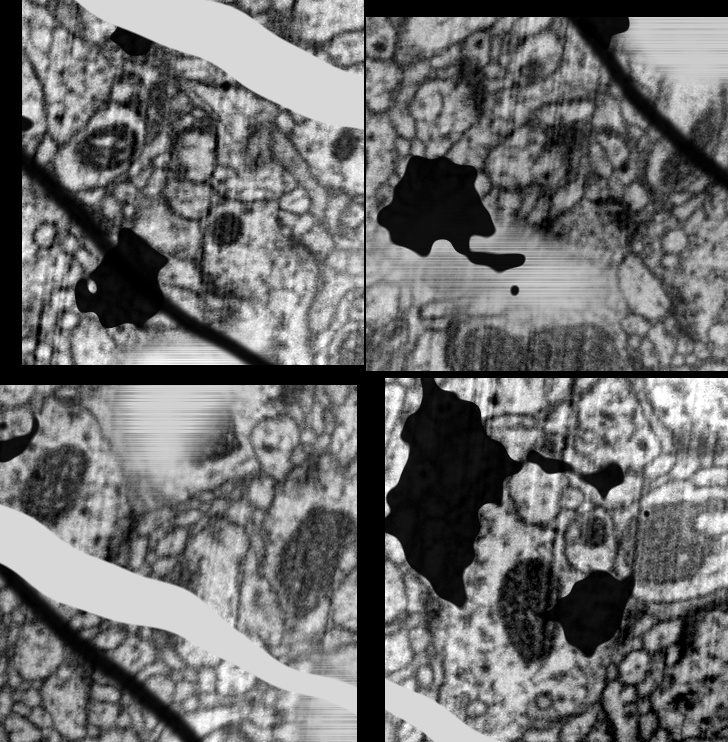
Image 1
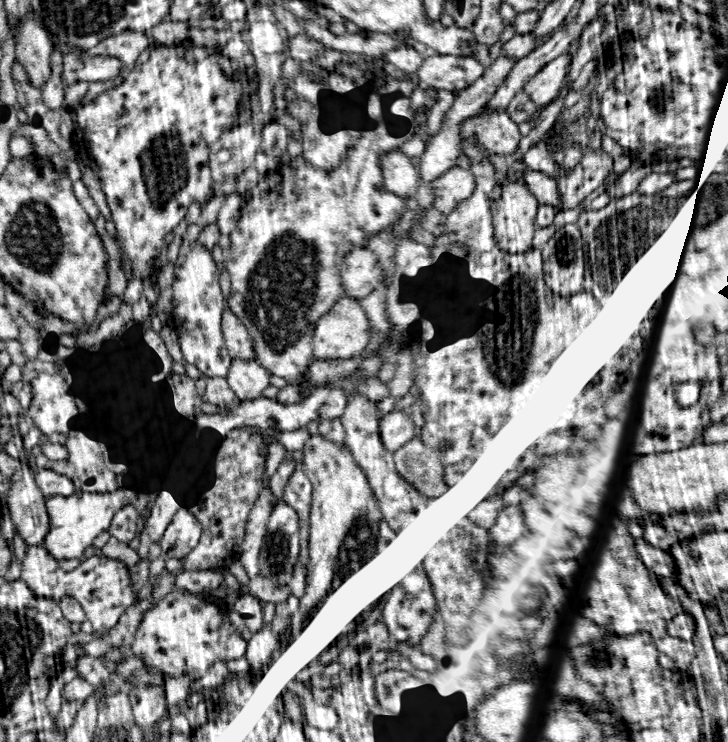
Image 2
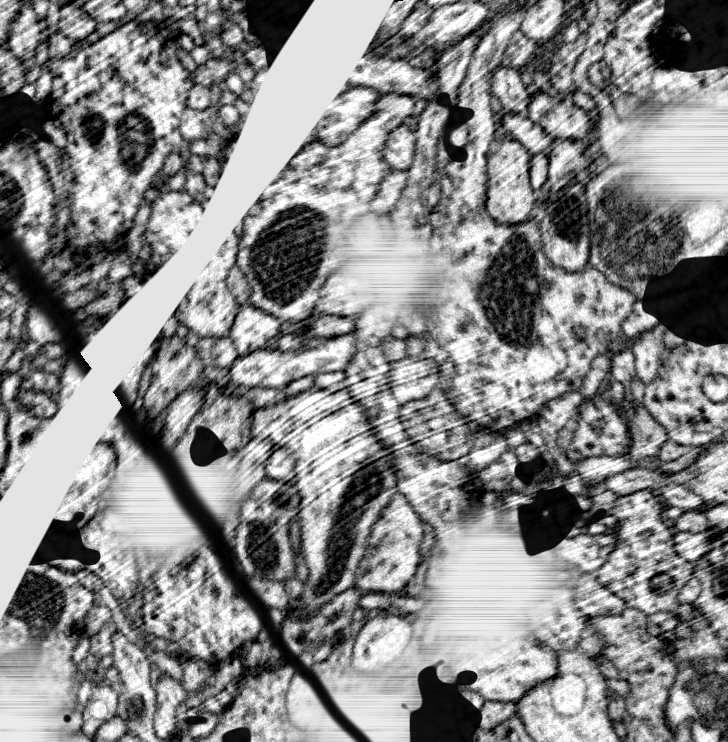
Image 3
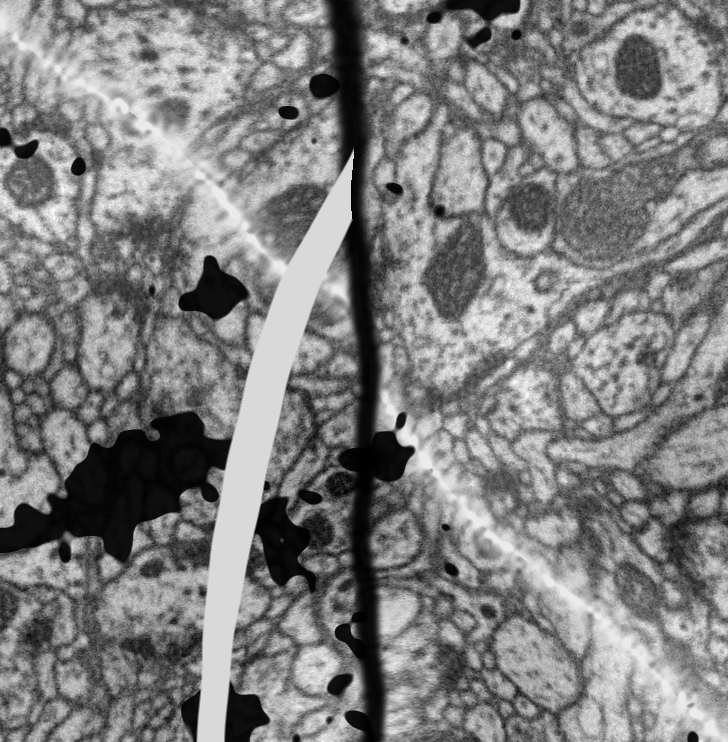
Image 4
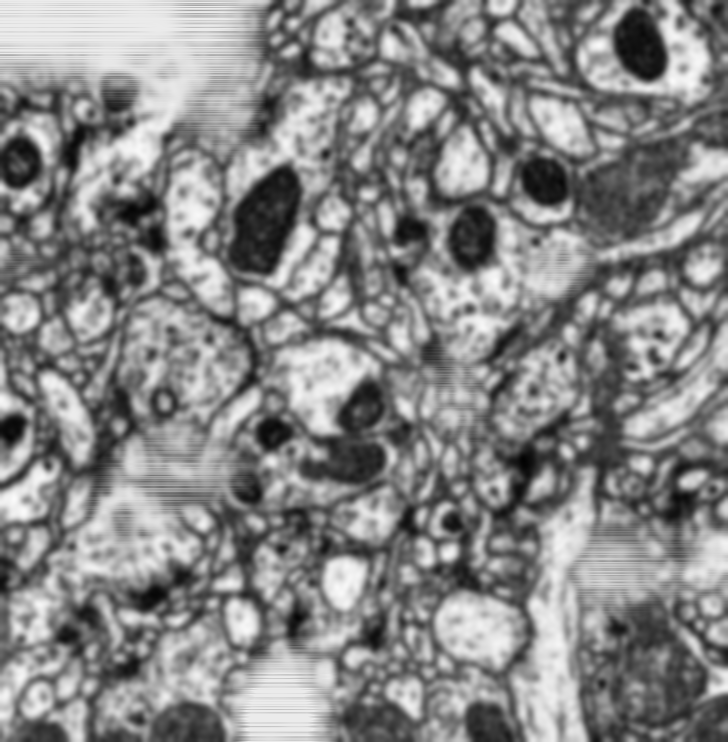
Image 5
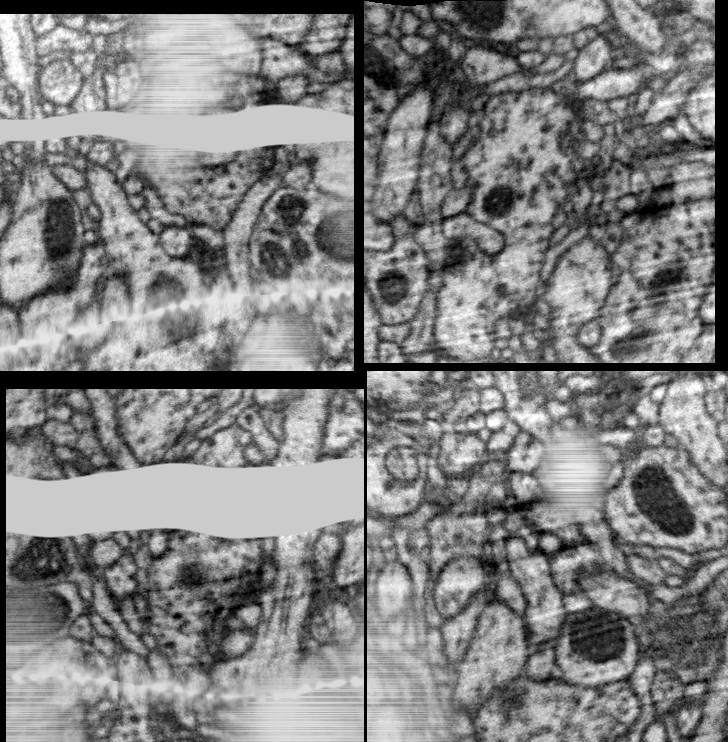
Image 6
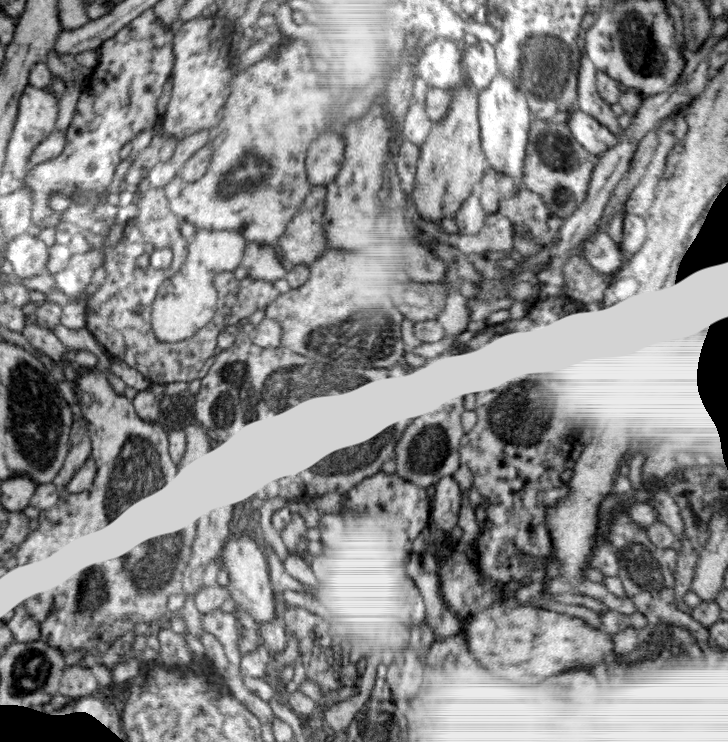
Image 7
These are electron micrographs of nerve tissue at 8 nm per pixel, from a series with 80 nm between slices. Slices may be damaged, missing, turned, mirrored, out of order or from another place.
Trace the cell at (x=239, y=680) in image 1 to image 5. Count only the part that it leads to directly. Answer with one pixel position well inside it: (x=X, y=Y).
(x=254, y=304)

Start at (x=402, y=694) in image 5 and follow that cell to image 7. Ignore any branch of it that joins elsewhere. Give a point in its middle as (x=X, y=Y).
(x=406, y=678)

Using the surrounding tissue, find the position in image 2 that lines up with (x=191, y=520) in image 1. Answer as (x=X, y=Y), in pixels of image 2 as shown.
(x=165, y=261)

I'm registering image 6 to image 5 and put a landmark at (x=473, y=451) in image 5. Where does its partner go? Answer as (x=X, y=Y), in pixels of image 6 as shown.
(x=158, y=603)

